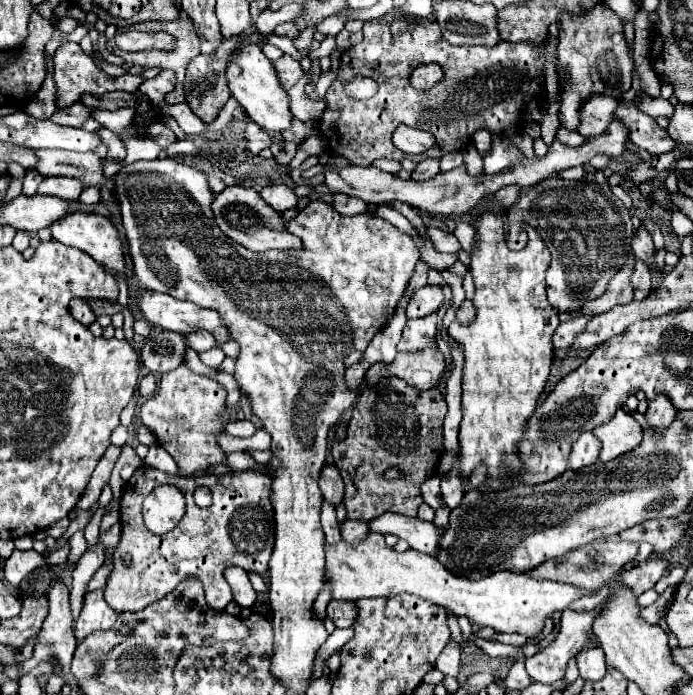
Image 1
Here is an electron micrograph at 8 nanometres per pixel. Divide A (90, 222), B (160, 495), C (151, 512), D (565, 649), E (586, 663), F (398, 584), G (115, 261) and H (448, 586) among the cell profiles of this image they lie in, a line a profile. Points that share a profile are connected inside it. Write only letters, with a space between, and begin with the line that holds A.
A G
B C
D
E
F H

